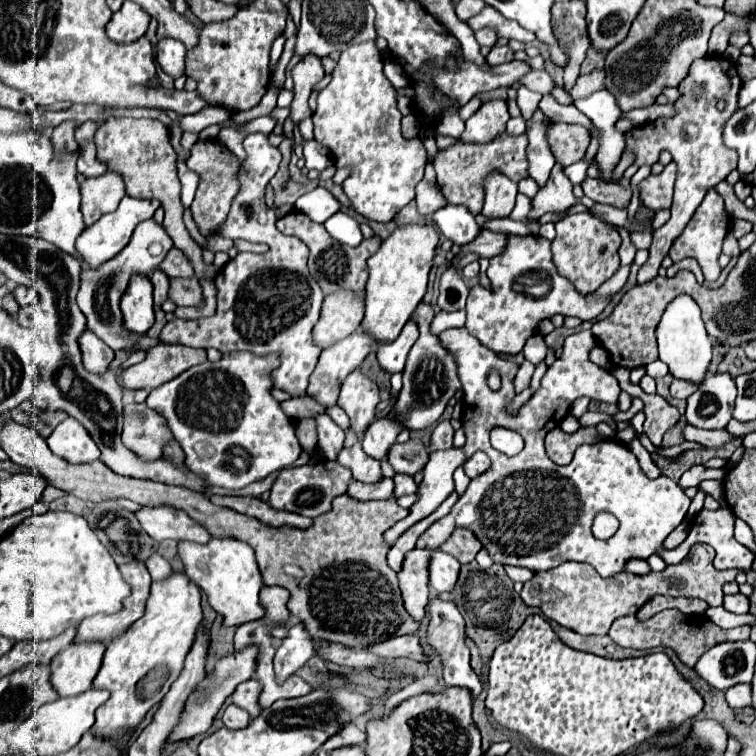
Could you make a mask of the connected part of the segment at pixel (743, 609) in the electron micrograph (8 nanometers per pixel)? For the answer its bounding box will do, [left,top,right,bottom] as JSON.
[724,593,750,613]

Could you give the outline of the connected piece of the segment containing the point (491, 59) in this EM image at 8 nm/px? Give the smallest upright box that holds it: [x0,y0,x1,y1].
[486,47,514,65]

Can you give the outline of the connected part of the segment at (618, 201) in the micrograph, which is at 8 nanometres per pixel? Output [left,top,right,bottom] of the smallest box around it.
[582,179,632,207]

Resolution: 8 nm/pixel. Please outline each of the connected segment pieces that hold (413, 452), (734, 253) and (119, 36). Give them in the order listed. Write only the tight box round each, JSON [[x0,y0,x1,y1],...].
[[388,439,428,475],[722,232,741,257],[106,1,150,43]]

